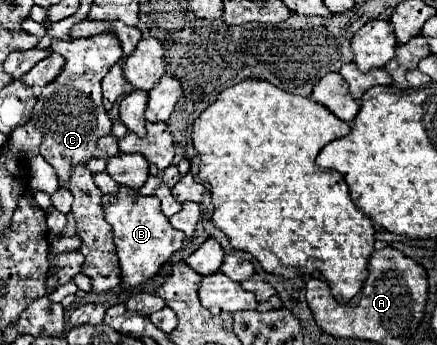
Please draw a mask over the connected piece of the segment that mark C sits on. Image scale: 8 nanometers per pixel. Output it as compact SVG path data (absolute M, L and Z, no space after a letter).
M102 32L92 38L74 38L74 40L52 40L50 48L64 56L64 66L56 80L46 84L42 88L42 94L38 96L30 120L40 128L42 132L42 144L40 144L40 156L56 170L58 174L58 190L50 196L52 204L58 212L68 214L72 208L72 192L68 188L70 174L74 166L88 164L92 158L92 152L96 150L96 142L110 134L112 122L104 110L102 104L102 90L100 82L124 54L118 44L118 38Z

